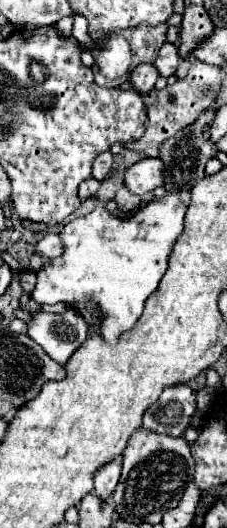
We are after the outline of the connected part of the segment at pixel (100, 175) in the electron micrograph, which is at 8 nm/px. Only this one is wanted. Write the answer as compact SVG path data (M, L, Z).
M111 151L99 153L99 155L95 157L95 161L93 161L93 173L91 173L91 175L93 175L97 181L103 181L103 179L107 177L109 169L111 169L111 163L113 163Z

